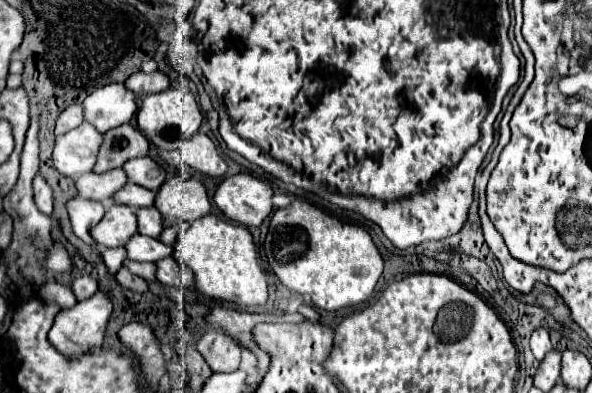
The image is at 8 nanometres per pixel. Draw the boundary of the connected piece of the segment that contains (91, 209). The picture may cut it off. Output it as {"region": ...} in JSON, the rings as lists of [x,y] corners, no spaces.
{"region":[[[74,197],[66,203],[66,211],[68,211],[70,225],[72,225],[72,231],[76,233],[76,237],[80,237],[82,241],[94,245],[94,241],[90,237],[90,229],[106,213],[104,205],[100,201],[86,201],[82,197]]]}

